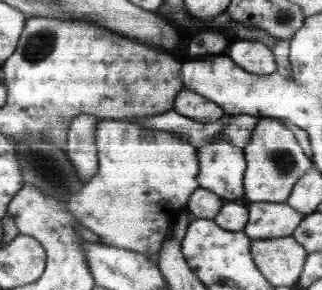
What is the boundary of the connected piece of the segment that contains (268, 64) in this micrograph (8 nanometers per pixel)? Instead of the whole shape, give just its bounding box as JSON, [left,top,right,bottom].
[227,39,276,75]

